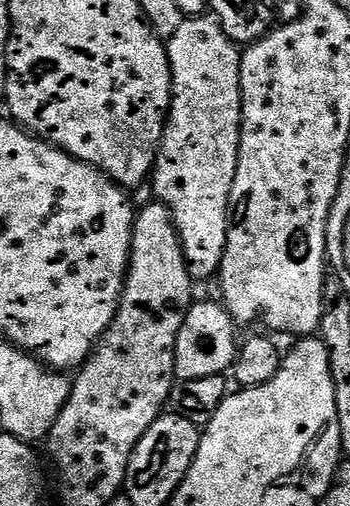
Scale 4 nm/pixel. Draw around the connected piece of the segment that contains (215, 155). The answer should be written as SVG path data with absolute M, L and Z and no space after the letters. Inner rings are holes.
M214 16L184 17L181 28L177 28L177 32L166 39L165 45L171 65L171 109L149 185L155 191L156 199L163 202L173 216L192 279L214 279L218 275L227 247L231 189L239 163L239 137L243 127L239 67L241 50L223 31L223 25Z

